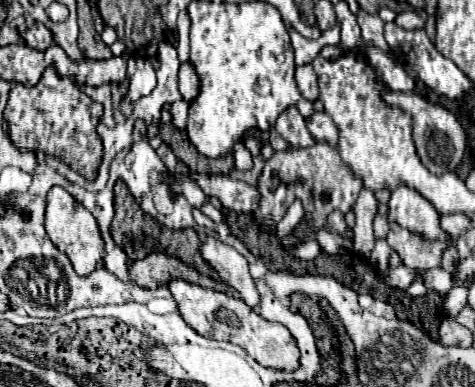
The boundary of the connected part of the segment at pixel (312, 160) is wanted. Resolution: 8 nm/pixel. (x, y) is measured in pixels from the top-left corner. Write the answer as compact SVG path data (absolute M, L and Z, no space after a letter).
M316 141L312 147L292 147L288 151L276 151L270 159L264 159L264 169L258 177L256 189L260 193L260 205L256 207L256 213L252 213L252 219L264 233L276 233L276 225L282 221L294 199L302 201L304 221L308 225L306 237L298 237L296 231L290 231L280 241L284 247L300 247L302 243L316 239L316 233L326 225L326 217L332 211L338 209L348 213L354 207L362 183L346 169L334 147Z

